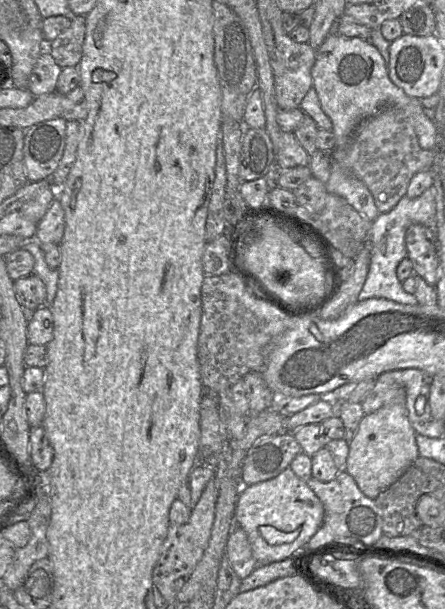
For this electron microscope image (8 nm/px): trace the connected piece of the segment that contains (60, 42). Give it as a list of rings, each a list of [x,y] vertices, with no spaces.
[[[71,16],[70,27],[46,44],[48,51],[60,68],[77,67],[83,55],[85,16]]]

